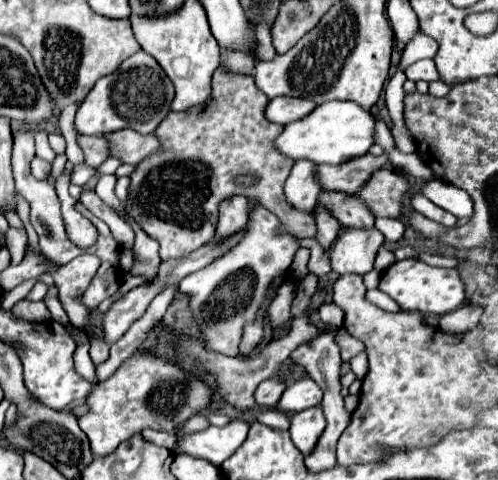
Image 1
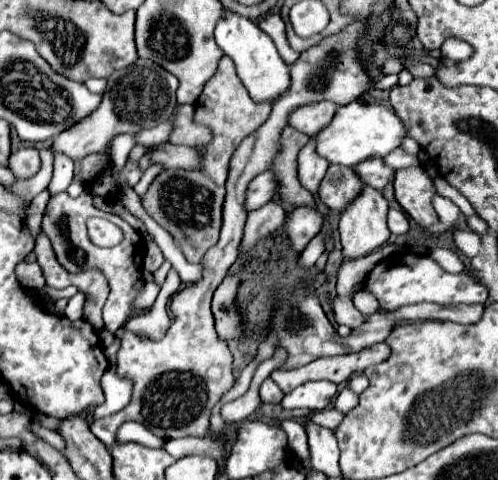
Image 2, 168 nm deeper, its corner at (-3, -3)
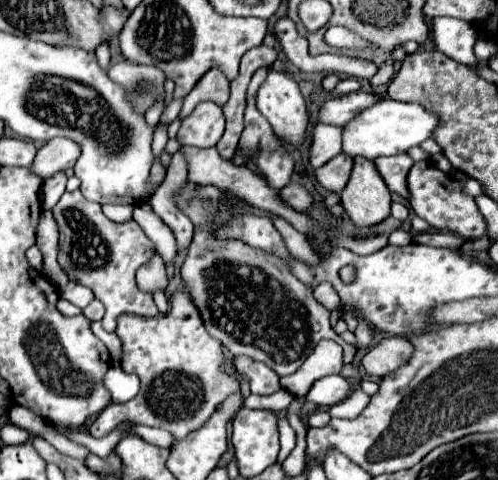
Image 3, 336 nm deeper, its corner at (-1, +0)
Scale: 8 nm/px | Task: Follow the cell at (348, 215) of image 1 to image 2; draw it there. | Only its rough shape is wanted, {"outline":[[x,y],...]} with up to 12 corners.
{"outline":[[331,164],[319,198],[343,210],[363,190],[353,168]]}

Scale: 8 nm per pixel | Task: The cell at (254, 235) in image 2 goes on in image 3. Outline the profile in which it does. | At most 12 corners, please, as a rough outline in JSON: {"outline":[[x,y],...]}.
{"outline":[[289,183],[279,199],[295,211],[313,205],[305,187]]}

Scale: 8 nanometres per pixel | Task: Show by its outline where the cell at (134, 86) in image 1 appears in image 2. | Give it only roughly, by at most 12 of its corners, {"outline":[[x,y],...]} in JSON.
{"outline":[[151,60],[113,72],[101,106],[51,150],[71,160],[165,122],[179,80]]}

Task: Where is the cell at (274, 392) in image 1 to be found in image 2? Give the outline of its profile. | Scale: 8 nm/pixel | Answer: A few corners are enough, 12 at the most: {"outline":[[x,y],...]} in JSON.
{"outline":[[267,378],[261,384],[261,400],[277,404],[283,398],[281,388]]}

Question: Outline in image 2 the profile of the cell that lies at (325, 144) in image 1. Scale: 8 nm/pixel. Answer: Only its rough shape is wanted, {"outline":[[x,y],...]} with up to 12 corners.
{"outline":[[351,102],[315,136],[331,164],[399,148],[407,128],[383,104]]}

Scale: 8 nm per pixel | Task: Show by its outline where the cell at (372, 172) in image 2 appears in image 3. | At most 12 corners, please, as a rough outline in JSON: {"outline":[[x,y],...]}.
{"outline":[[407,153],[377,157],[373,163],[389,191],[405,197]]}

